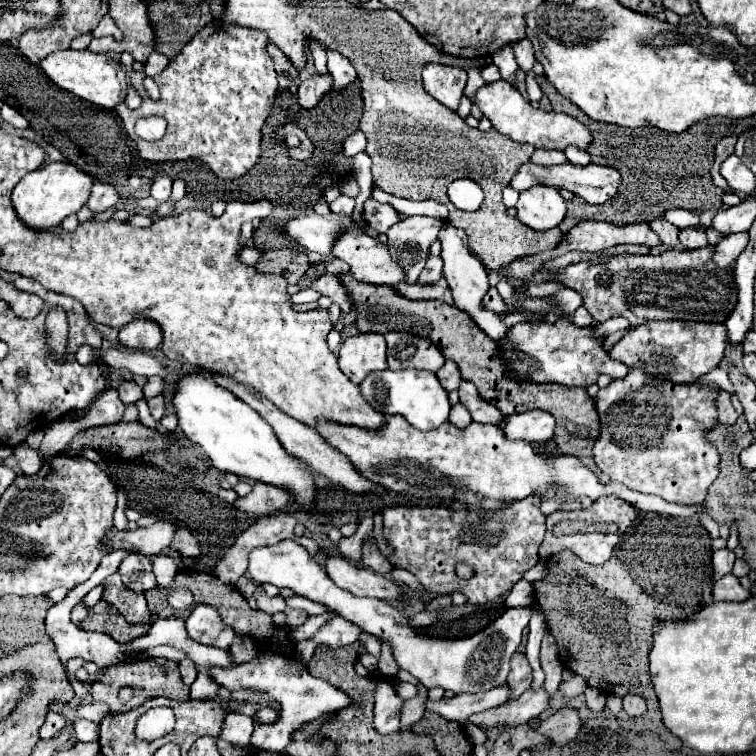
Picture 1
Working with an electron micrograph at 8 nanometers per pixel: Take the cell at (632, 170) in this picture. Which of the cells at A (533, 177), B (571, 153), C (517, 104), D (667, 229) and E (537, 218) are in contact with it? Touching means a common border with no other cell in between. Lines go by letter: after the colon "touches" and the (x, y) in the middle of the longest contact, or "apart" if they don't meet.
A: touches (617, 190)
B: touches (589, 155)
C: touches (579, 121)
D: touches (653, 218)
E: touches (565, 214)

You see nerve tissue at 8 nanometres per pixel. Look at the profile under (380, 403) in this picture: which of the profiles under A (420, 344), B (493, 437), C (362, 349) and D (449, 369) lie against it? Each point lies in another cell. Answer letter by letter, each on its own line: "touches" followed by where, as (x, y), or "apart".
A: touches (411, 368)
B: touches (413, 425)
C: touches (370, 373)
D: touches (440, 383)

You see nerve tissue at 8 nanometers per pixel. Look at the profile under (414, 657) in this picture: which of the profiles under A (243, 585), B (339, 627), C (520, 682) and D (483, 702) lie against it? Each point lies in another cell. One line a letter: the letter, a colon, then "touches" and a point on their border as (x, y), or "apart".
A: touches (252, 579)
B: touches (351, 621)
C: touches (510, 667)
D: touches (480, 691)

